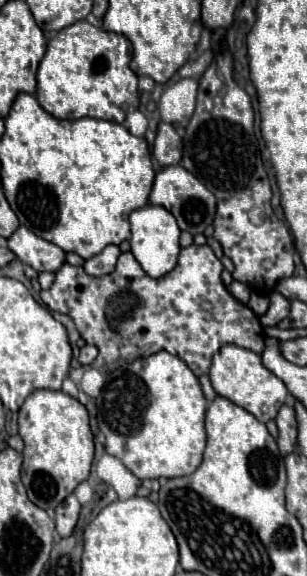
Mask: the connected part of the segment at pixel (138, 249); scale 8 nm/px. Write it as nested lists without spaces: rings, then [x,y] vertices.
[[[146,205],[146,207],[130,213],[130,225],[132,225],[130,247],[132,247],[132,255],[136,257],[140,267],[154,279],[170,273],[170,269],[174,269],[174,265],[178,263],[178,253],[180,253],[180,243],[178,243],[180,229],[174,221],[174,215],[162,207]]]

